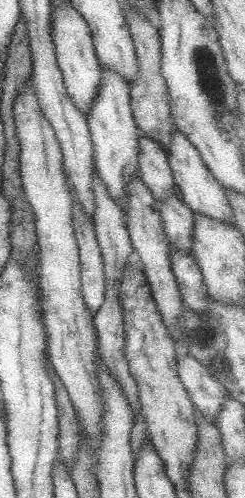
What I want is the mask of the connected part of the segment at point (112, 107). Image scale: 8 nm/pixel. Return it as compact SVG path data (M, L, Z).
M101 69L97 91L84 115L92 143L92 167L121 213L125 213L125 185L133 176L137 176L139 133L130 108L129 90L130 86L123 76Z

